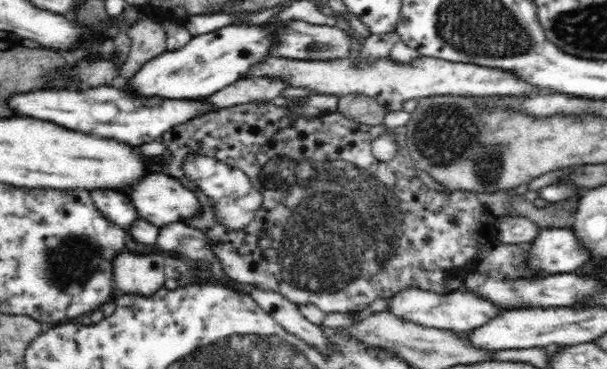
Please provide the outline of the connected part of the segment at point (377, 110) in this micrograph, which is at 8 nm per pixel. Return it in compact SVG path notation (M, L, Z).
M364 94L339 95L337 106L337 113L364 125L382 124L387 113L376 99Z

